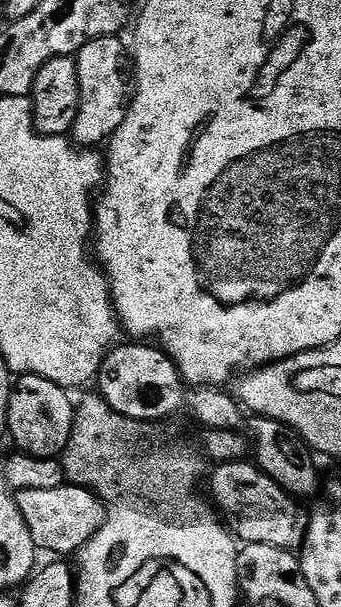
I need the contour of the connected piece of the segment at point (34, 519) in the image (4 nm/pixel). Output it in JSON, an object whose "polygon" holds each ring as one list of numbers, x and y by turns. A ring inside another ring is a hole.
{"polygon":[[64,483,61,487,53,487,53,491,18,490,17,500,21,507,21,515,29,527,29,535,33,535,36,550,51,555,78,554,80,549,101,531,107,521,107,506,103,504,94,489,86,485]]}

